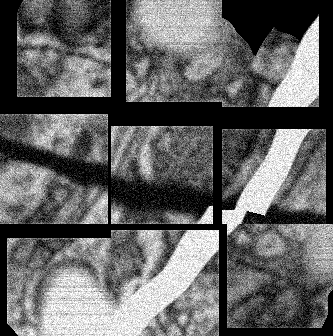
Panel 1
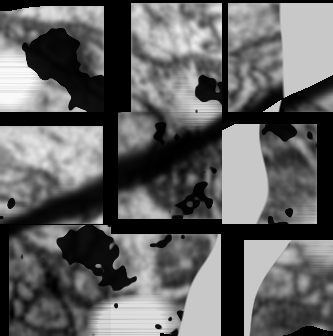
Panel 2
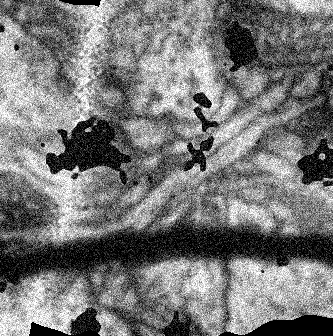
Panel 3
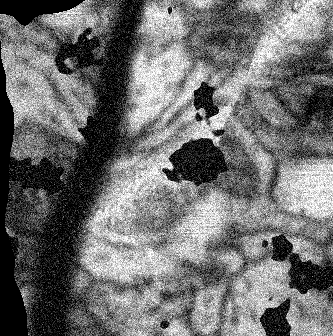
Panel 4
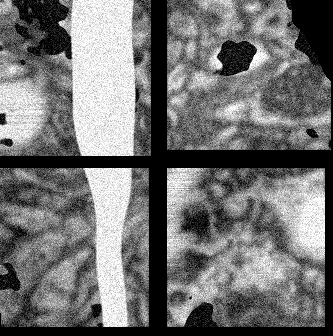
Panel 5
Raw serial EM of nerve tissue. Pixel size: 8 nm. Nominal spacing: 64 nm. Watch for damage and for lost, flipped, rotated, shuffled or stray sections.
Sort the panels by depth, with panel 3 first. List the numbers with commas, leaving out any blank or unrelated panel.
3, 4, 1, 5, 2

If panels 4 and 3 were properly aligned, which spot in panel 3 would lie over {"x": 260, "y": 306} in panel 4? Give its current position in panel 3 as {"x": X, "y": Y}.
{"x": 268, "y": 290}

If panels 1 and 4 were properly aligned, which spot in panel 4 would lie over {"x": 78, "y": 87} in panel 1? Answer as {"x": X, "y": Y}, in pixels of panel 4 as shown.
{"x": 141, "y": 78}

